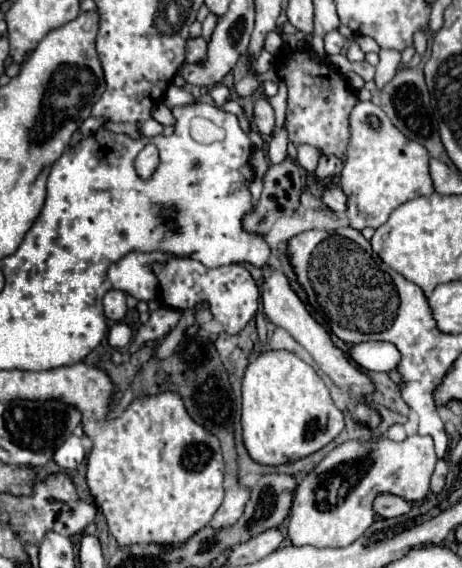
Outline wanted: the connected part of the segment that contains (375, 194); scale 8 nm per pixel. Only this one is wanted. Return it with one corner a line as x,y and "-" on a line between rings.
357,102
351,112
351,144
339,186
349,198
349,226
355,230
367,226
377,228
387,222
389,214
401,202
435,192
433,180
429,178
429,152
419,142
405,138
379,106
373,102

